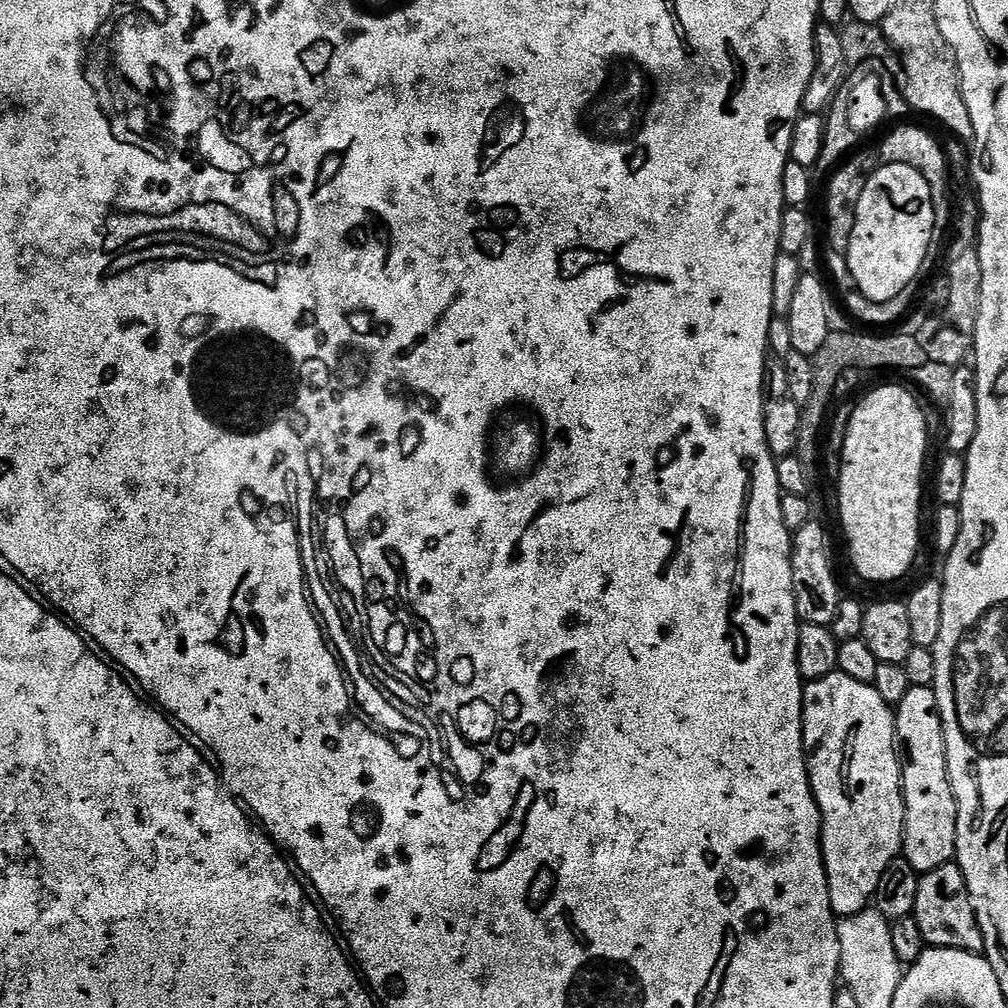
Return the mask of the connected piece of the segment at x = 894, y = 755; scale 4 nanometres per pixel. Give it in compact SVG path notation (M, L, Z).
M834 671L826 674L826 678L809 680L804 685L804 751L808 761L808 781L820 811L820 844L824 848L824 869L828 875L832 911L840 918L853 916L869 907L878 890L882 870L886 870L886 866L890 866L890 862L901 855L904 846L904 793L900 791L902 760L898 755L896 713L889 704L882 702L882 694L878 694L878 690L872 685L854 682L854 678L846 678L846 674L841 672Z

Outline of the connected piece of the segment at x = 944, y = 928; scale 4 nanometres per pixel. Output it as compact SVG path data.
M959 863L943 864L938 866L938 870L930 870L920 876L914 915L918 926L922 929L925 945L983 953L984 935L978 926L976 911L968 893L968 883Z

